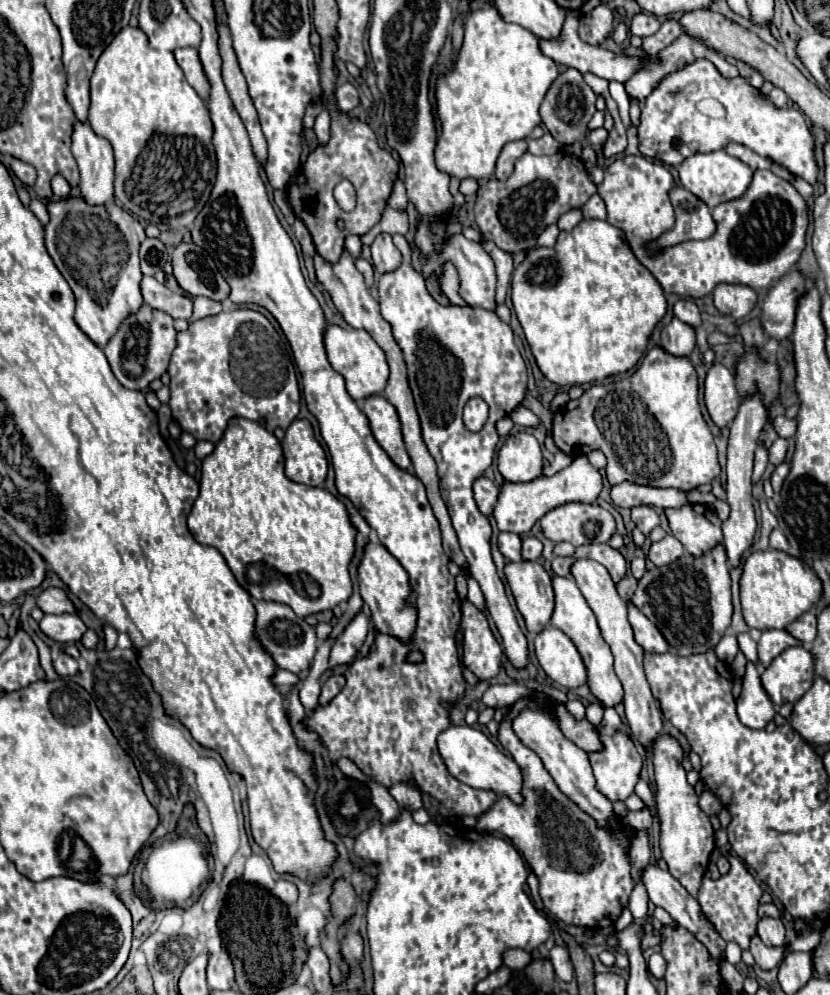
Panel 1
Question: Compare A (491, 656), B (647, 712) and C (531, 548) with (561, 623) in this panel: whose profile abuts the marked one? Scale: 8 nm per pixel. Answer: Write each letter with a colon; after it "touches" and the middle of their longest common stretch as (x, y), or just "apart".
A: apart
B: touches (601, 635)
C: apart

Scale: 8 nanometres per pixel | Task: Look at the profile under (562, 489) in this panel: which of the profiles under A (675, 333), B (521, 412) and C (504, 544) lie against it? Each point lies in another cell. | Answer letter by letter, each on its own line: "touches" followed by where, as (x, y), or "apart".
A: apart
B: apart
C: touches (511, 532)

